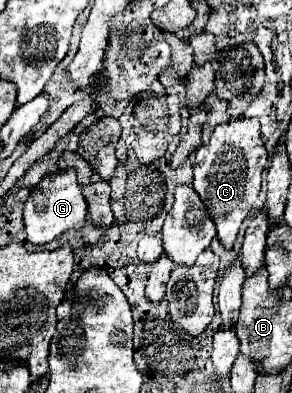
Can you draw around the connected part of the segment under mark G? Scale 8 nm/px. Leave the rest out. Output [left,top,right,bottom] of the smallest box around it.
[23,171,87,245]

